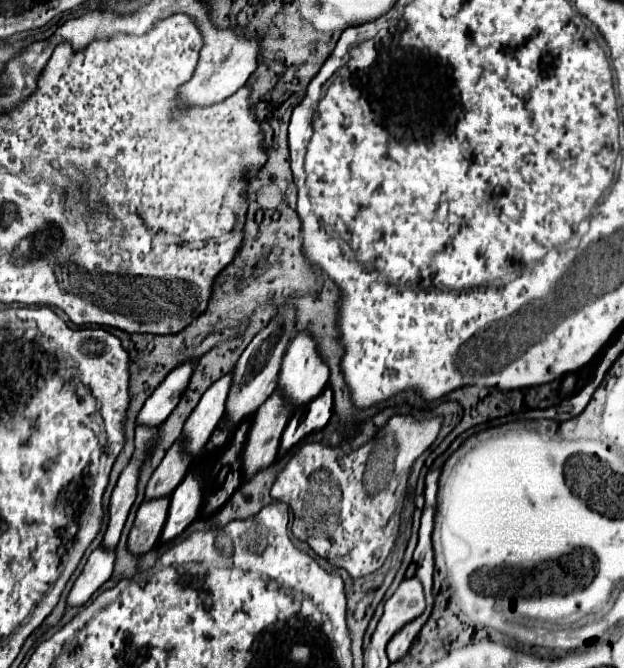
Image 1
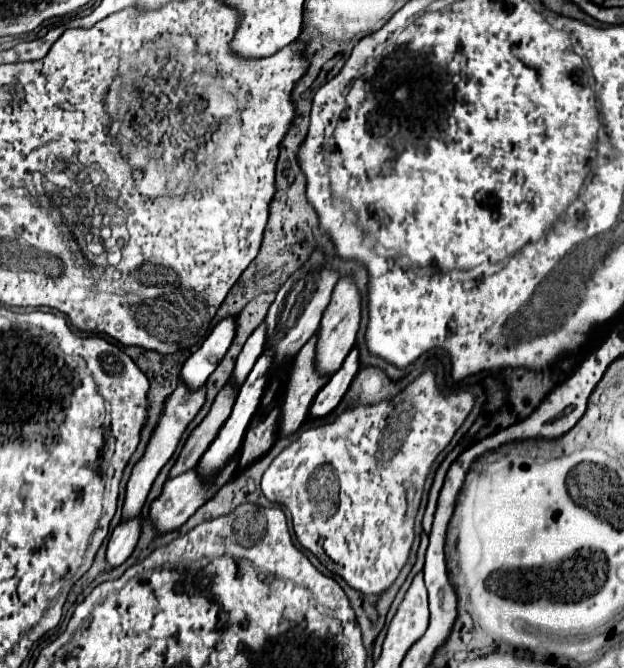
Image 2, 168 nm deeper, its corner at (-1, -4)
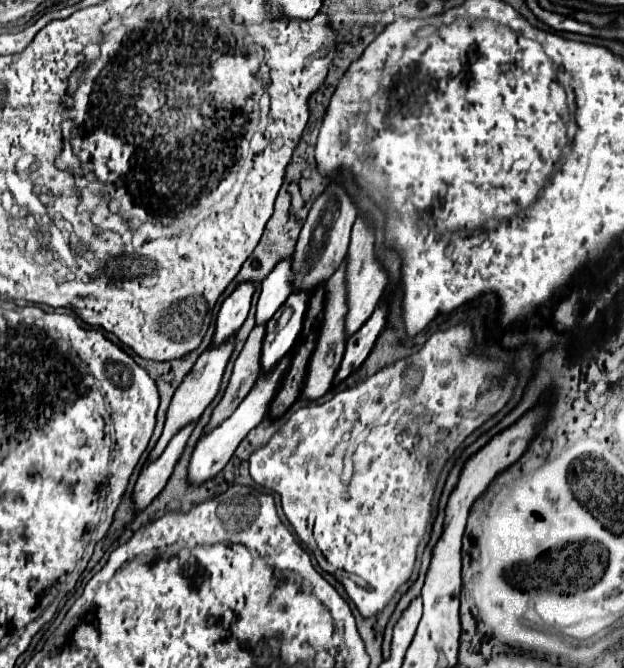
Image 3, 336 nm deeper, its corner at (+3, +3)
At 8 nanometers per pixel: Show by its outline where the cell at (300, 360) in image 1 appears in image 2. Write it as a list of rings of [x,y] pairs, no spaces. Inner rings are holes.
[[[349,277],[339,279],[333,293],[331,293],[331,301],[329,301],[327,309],[323,311],[321,325],[319,325],[319,331],[317,331],[317,349],[315,349],[315,371],[317,373],[323,373],[323,377],[331,377],[343,365],[345,357],[349,355],[349,351],[355,343],[359,321],[361,321],[359,291]]]

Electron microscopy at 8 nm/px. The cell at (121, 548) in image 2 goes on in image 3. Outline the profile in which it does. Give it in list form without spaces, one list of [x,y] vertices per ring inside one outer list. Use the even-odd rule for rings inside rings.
[[[197,420],[191,422],[191,424],[187,424],[187,426],[183,426],[169,440],[169,444],[163,450],[163,454],[157,460],[149,462],[141,470],[139,480],[135,484],[135,492],[133,492],[133,502],[135,502],[137,512],[141,512],[143,508],[147,508],[151,504],[151,500],[165,488],[165,484],[167,484],[167,480],[169,480],[169,476],[171,476],[177,460],[181,458],[181,454],[185,450],[185,444],[187,444],[187,440],[189,440],[195,424],[197,424]]]

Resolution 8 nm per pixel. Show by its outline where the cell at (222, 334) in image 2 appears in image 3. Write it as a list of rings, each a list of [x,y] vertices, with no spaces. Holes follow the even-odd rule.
[[[243,282],[223,302],[223,306],[219,310],[219,316],[217,316],[217,328],[215,328],[215,336],[213,336],[213,346],[221,344],[223,340],[227,340],[233,332],[237,332],[241,328],[241,324],[247,318],[251,298],[253,298],[253,292],[255,292],[257,286],[259,286],[257,282]]]

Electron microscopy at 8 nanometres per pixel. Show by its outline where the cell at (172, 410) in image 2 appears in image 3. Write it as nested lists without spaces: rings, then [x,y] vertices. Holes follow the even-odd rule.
[[[233,334],[233,338],[227,338],[227,342],[221,342],[219,346],[213,346],[213,348],[205,350],[205,352],[199,356],[199,360],[195,362],[193,370],[185,376],[183,384],[177,388],[177,392],[175,392],[175,396],[173,396],[173,400],[171,400],[171,406],[169,406],[169,412],[167,412],[165,430],[163,430],[157,446],[153,448],[149,460],[151,460],[151,458],[159,458],[159,452],[163,452],[163,446],[167,446],[167,442],[173,438],[173,434],[175,434],[177,430],[181,430],[181,426],[185,426],[185,424],[193,422],[195,418],[199,418],[199,416],[205,412],[205,408],[213,402],[213,398],[215,398],[217,392],[219,392],[219,386],[221,386],[221,380],[223,380],[223,372],[225,372],[225,366],[227,366],[227,362],[229,362],[233,350],[235,350],[235,334]]]

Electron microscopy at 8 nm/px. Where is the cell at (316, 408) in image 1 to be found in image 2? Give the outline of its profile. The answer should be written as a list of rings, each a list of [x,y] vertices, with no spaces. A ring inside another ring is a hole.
[[[353,349],[347,359],[343,361],[341,369],[337,373],[333,373],[333,377],[327,381],[327,385],[315,395],[311,409],[309,409],[309,419],[317,419],[317,417],[325,417],[329,415],[341,401],[341,397],[345,395],[349,383],[353,381],[355,373],[359,367],[359,353],[357,349]]]

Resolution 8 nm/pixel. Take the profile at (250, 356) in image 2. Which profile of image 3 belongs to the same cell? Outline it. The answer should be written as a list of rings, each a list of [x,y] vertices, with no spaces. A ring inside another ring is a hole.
[[[293,256],[285,258],[261,282],[261,294],[257,302],[257,324],[267,322],[291,294],[291,262]]]

